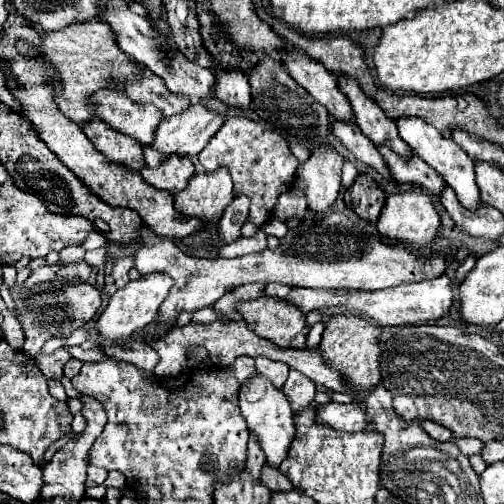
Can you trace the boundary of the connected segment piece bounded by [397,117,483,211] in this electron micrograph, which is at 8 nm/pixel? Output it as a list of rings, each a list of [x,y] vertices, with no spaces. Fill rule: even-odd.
[[[419,117],[397,119],[397,127],[399,127],[401,139],[405,139],[405,143],[413,149],[413,153],[419,155],[427,165],[431,165],[445,179],[445,183],[457,193],[457,197],[459,197],[461,205],[465,205],[465,209],[477,211],[483,205],[481,191],[475,183],[475,161],[453,139],[445,139],[443,135],[437,133],[437,129],[433,129],[433,125],[421,121]]]

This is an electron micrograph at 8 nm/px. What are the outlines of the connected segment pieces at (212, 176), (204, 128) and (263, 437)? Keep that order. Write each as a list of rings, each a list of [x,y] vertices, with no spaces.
[[[227,169],[195,175],[189,185],[175,195],[175,209],[185,217],[197,217],[207,225],[217,225],[225,207],[233,201],[233,185]]]
[[[193,103],[189,113],[179,113],[157,125],[151,147],[165,157],[179,155],[193,159],[219,131],[223,121],[221,115],[207,111],[201,103]]]
[[[257,375],[243,383],[243,389],[239,391],[239,405],[241,405],[243,417],[249,425],[249,431],[257,437],[257,441],[267,457],[267,465],[279,467],[281,461],[287,457],[289,445],[295,437],[293,413],[291,413],[287,397],[283,397],[283,391],[275,389],[263,375]]]

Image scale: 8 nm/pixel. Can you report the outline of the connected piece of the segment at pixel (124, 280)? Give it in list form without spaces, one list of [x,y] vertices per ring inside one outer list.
[[[119,259],[119,261],[115,263],[115,267],[113,267],[113,279],[115,279],[115,285],[117,285],[117,287],[125,287],[125,285],[129,283],[127,273],[129,273],[129,261]]]

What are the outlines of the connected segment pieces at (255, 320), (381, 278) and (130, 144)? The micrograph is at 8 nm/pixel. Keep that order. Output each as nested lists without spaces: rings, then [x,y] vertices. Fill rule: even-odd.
[[[259,297],[257,301],[249,301],[249,305],[241,305],[239,313],[257,335],[275,345],[295,349],[305,347],[309,327],[305,315],[295,305],[277,297]]]
[[[307,211],[305,217],[301,219],[301,225],[295,229],[289,229],[287,237],[281,239],[281,245],[275,251],[265,249],[261,253],[251,253],[251,255],[243,255],[237,259],[191,257],[185,251],[181,251],[173,241],[169,241],[165,237],[157,237],[147,227],[143,227],[141,229],[141,245],[139,245],[137,253],[134,254],[134,262],[136,269],[142,276],[160,272],[177,280],[171,287],[167,299],[159,307],[159,313],[155,319],[155,323],[167,321],[169,327],[177,321],[177,317],[183,311],[195,313],[203,307],[211,307],[229,289],[235,289],[235,287],[245,285],[245,283],[283,283],[283,285],[297,285],[297,287],[311,287],[311,289],[361,289],[361,291],[369,291],[369,289],[385,289],[385,287],[393,287],[393,285],[401,285],[401,283],[411,283],[411,281],[433,279],[433,277],[443,275],[443,271],[445,271],[443,255],[417,257],[411,251],[403,249],[401,245],[385,245],[379,241],[379,233],[377,233],[375,225],[371,225],[363,219],[355,219],[351,215],[347,217],[345,213],[339,213],[339,211],[325,211],[325,213],[309,213]]]
[[[95,117],[89,121],[89,125],[83,131],[89,137],[89,141],[97,147],[97,151],[101,151],[109,161],[121,163],[125,169],[137,173],[145,169],[143,147],[133,137],[113,131],[109,125],[105,125]]]

